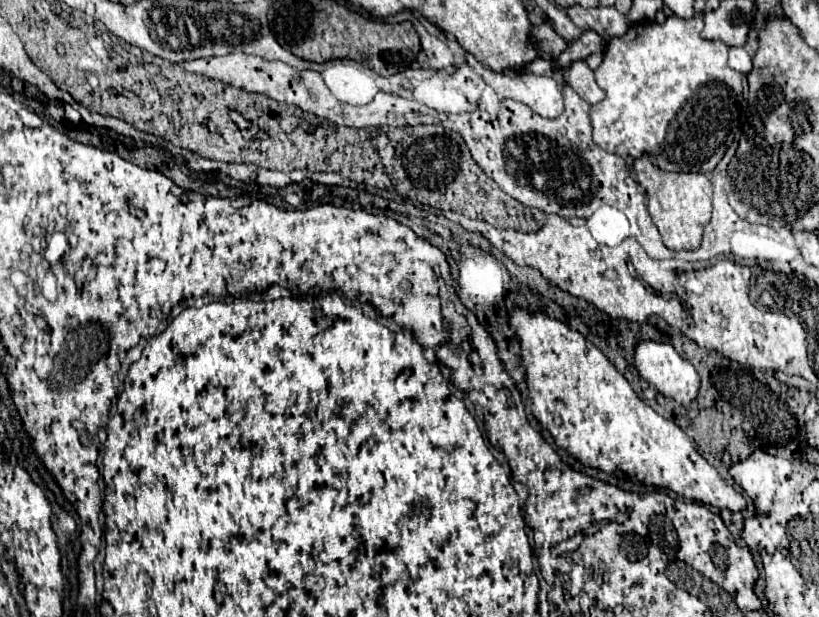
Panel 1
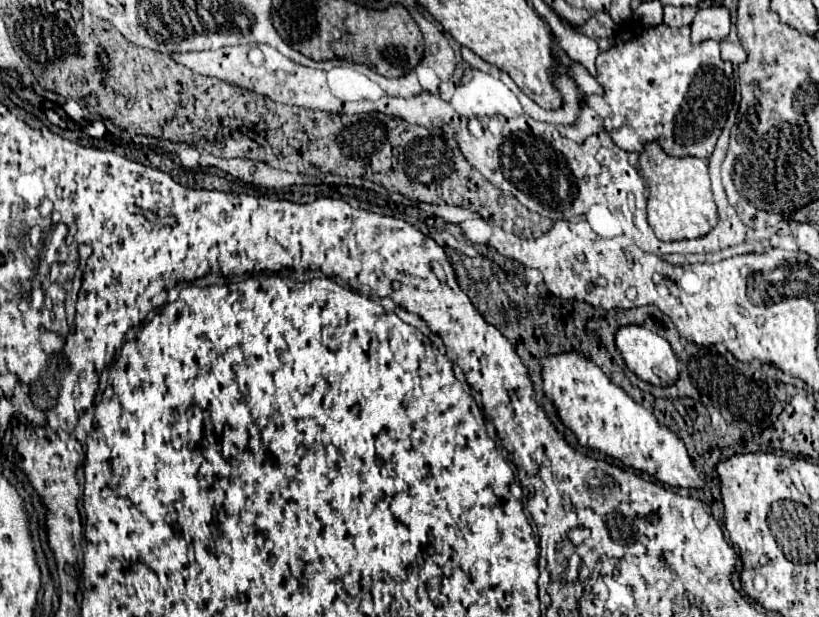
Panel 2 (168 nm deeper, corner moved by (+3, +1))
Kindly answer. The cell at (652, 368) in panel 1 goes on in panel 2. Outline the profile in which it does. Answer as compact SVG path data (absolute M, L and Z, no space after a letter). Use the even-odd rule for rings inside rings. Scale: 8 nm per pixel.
M624 325L618 327L616 331L616 347L622 353L628 369L632 373L636 373L640 379L664 387L664 385L672 385L678 379L678 359L670 347L670 343L666 339L662 339L660 335L656 335L654 331L640 327L640 325Z

